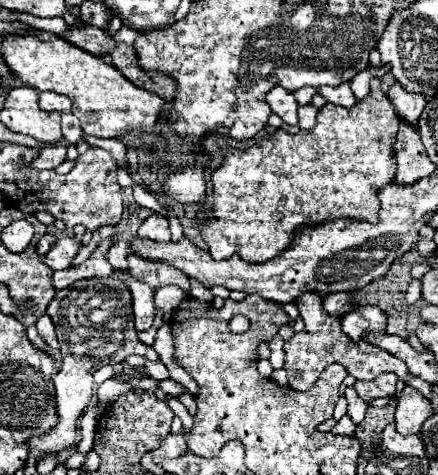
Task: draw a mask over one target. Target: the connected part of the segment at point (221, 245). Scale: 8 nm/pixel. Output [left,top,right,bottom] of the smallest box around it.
[201,80,399,262]

